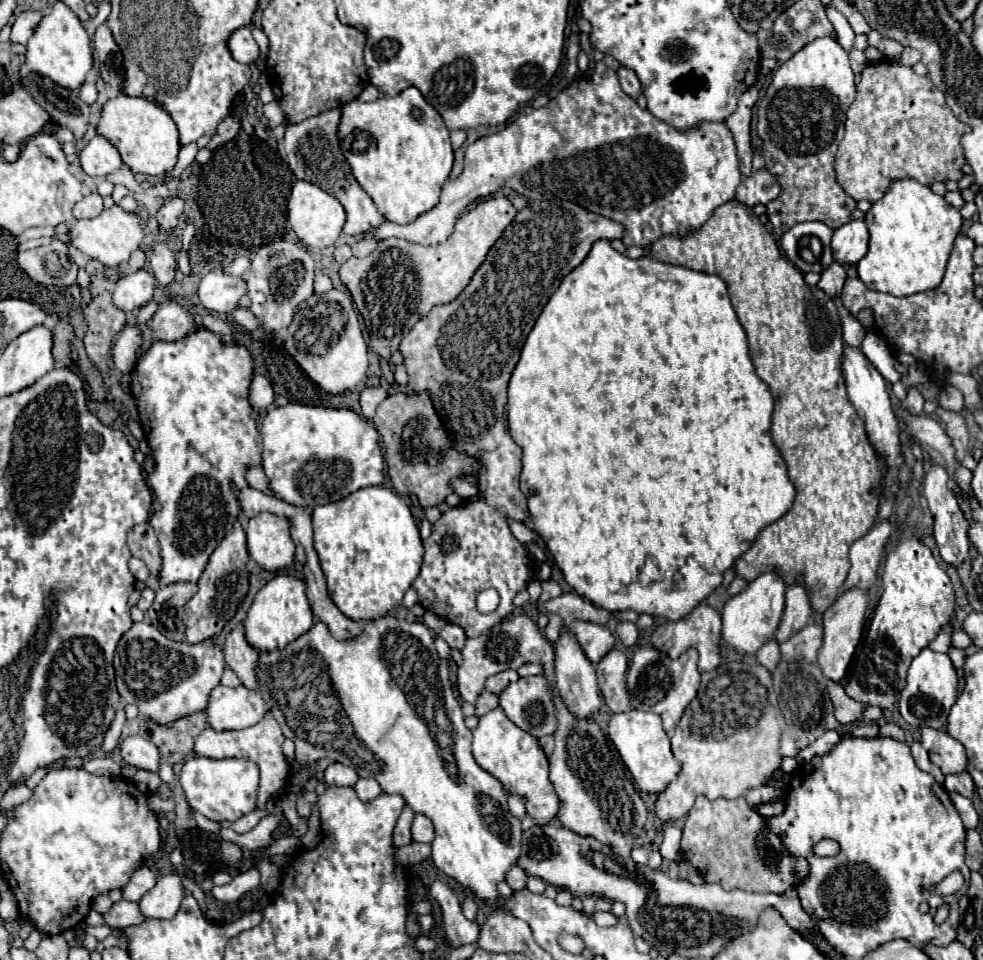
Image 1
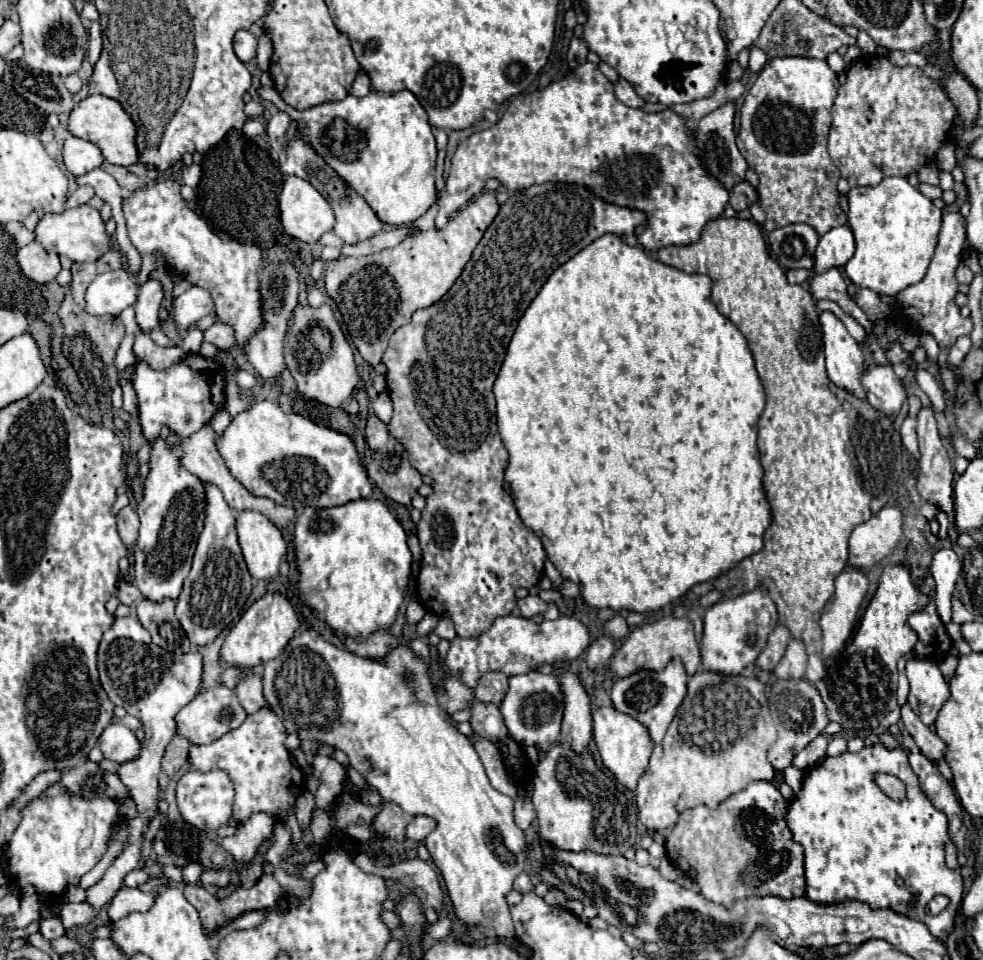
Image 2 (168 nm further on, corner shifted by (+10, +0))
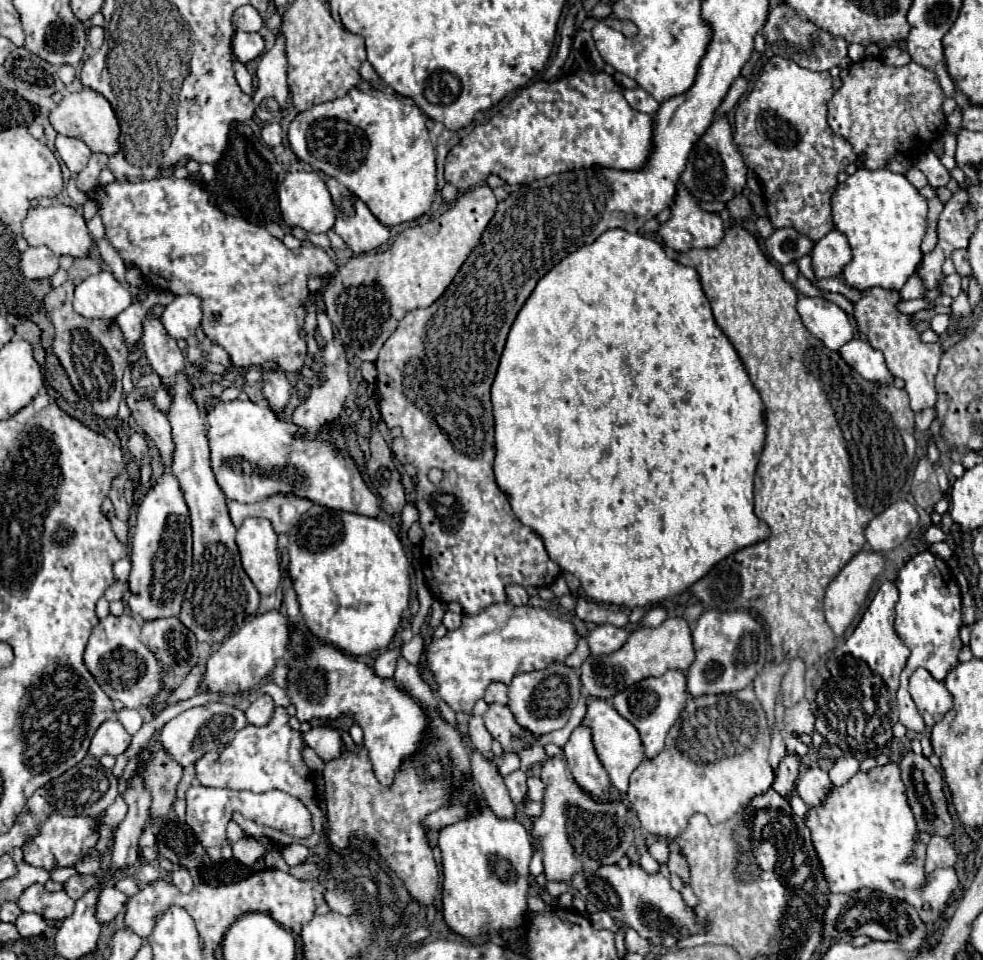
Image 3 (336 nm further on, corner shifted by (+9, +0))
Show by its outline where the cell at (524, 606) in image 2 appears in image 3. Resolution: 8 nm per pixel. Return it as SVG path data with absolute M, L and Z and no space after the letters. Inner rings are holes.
M508 585L506 597L508 597L508 601L510 601L512 605L526 605L526 603L528 603L526 589L520 587L520 585Z

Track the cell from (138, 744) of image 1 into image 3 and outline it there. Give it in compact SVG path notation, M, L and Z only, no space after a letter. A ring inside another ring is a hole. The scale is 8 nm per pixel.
M104 721L90 743L88 753L94 757L102 757L102 755L120 755L128 749L130 745L130 735L126 733L126 729L120 725L120 721Z

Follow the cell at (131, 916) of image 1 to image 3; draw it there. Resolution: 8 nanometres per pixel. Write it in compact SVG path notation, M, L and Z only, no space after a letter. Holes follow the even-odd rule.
M30 885L18 899L18 905L24 913L36 913L48 921L62 921L74 911L74 899L66 891L48 893L44 885Z

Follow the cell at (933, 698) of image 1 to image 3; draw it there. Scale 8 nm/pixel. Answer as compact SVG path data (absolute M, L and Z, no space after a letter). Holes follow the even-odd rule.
M916 669L910 677L910 695L928 727L942 721L948 709L952 709L952 695L926 669Z

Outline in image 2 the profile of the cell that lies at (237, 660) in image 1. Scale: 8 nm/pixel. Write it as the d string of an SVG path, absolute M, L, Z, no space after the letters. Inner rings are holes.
M243 669L243 677L235 687L235 693L247 713L255 713L261 707L265 707L265 697L263 697L263 683L261 675L255 669Z

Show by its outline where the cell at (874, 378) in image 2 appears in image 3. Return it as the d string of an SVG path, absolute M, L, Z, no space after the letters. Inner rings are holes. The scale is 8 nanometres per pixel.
M852 339L840 347L840 355L864 379L872 379L882 385L892 383L892 373L888 371L886 363L884 363L884 355L880 351L872 349L872 345L868 345L868 341Z

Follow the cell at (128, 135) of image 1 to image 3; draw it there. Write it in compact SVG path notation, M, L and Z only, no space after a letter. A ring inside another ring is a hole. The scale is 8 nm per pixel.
M84 87L78 93L66 93L62 97L62 101L50 111L48 115L52 127L66 137L76 137L80 141L84 141L94 153L104 153L104 155L112 155L118 151L118 135L120 135L120 127L118 127L118 119L114 115L112 105L94 89Z

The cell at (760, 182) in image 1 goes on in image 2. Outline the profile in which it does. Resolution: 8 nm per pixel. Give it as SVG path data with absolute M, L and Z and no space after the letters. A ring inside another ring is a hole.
M741 181L739 185L735 185L735 187L731 189L729 205L731 205L735 211L749 209L755 201L757 201L757 189L755 189L749 181Z

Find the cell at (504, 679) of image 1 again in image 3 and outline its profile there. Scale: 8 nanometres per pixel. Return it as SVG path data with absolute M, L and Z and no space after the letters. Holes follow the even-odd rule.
M492 683L492 685L486 689L484 701L486 701L486 703L506 705L506 703L508 703L508 687L506 687L504 683Z

